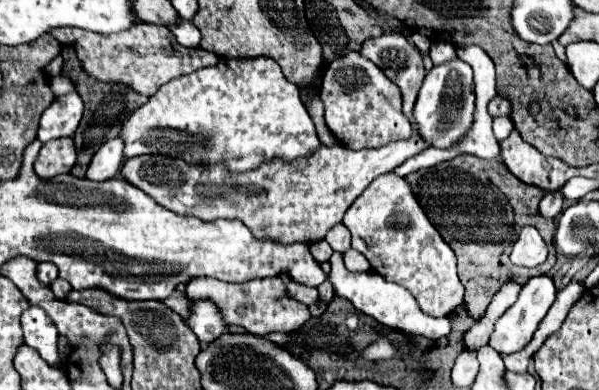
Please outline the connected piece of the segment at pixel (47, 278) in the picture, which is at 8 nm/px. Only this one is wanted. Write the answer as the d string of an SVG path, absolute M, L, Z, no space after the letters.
M40 263L38 271L36 271L36 277L38 277L40 283L50 285L58 277L58 269L56 269L54 263Z

